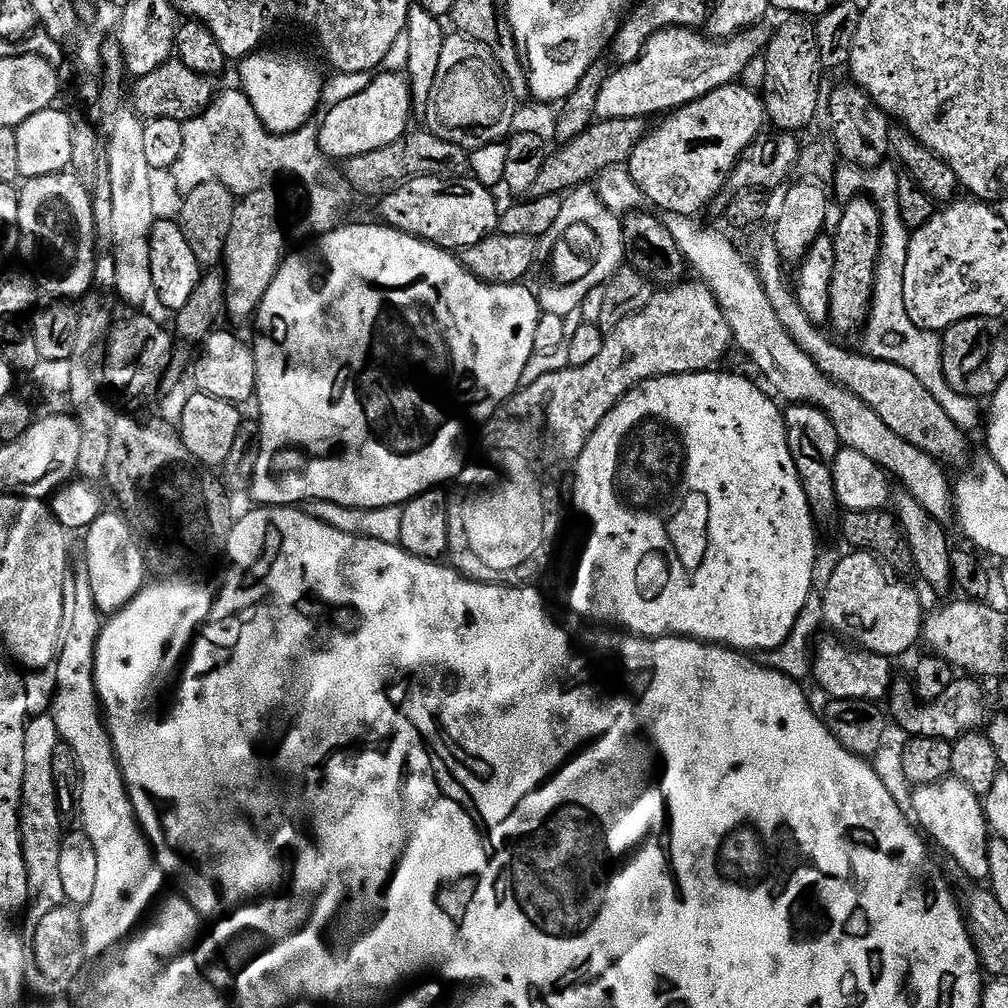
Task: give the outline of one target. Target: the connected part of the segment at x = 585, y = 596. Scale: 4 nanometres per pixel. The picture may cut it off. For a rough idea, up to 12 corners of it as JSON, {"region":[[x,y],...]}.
{"region":[[736,372],[632,388],[574,465],[568,608],[786,642],[817,521]]}

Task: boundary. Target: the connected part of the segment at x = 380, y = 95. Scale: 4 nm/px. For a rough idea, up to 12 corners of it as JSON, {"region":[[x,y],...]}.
{"region":[[381,71],[318,124],[332,162],[409,131],[412,85]]}

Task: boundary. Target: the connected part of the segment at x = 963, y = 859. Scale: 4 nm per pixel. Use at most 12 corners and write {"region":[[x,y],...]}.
{"region":[[921,784],[911,815],[972,882],[990,874],[981,797]]}

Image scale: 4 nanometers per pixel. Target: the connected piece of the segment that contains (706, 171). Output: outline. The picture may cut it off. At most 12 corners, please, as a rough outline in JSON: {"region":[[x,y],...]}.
{"region":[[733,82],[661,120],[626,167],[649,205],[695,217],[766,124]]}

